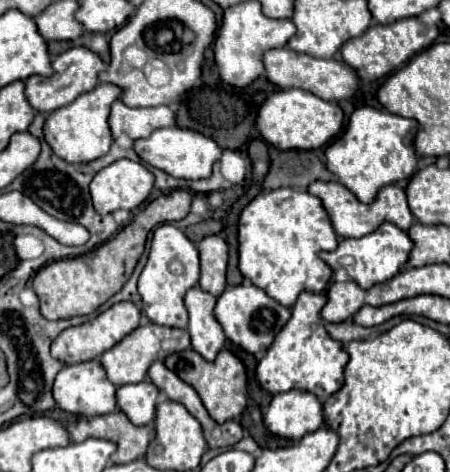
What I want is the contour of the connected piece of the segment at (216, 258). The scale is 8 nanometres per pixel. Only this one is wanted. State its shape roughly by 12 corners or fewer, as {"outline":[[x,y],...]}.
{"outline":[[222,236],[198,244],[200,288],[226,288],[228,244]]}

